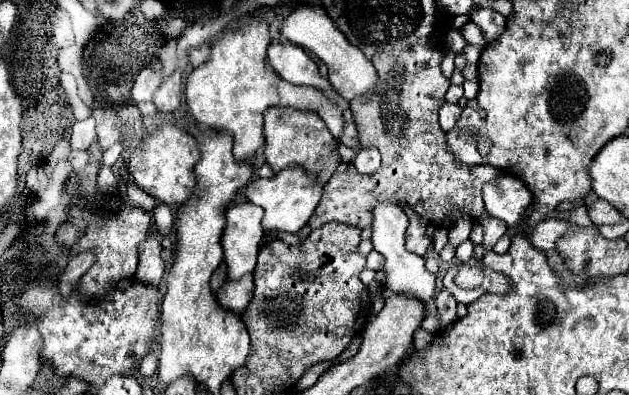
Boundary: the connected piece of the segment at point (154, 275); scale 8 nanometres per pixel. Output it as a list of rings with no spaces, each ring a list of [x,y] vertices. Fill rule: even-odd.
[[[150,231],[150,235],[142,241],[139,246],[139,266],[135,276],[142,283],[152,283],[158,285],[162,275],[164,275],[164,261],[160,257],[162,245],[160,245],[160,235]]]

